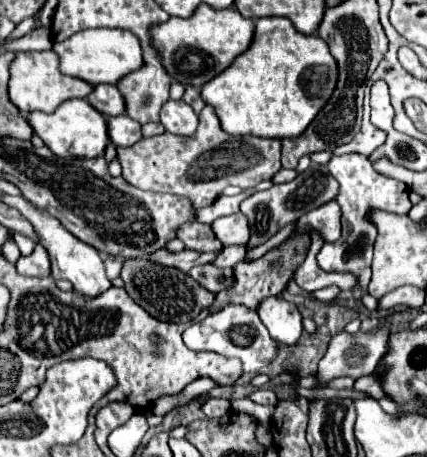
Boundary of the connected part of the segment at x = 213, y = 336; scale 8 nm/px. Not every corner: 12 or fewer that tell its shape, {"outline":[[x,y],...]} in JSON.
{"outline":[[239,304],[183,332],[191,350],[239,358],[257,374],[279,344],[257,312]]}

